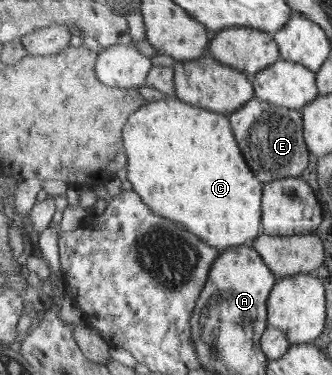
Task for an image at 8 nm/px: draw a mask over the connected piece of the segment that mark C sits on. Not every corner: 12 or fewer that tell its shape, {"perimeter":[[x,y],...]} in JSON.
{"perimeter":[[176,96],[123,128],[127,179],[220,251],[263,233],[229,115]]}

